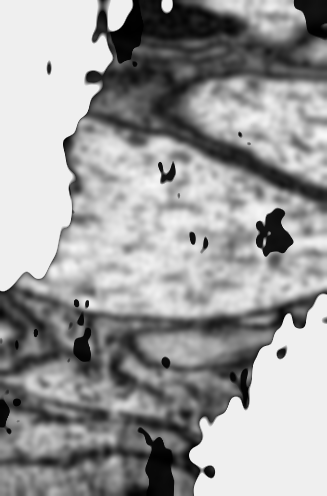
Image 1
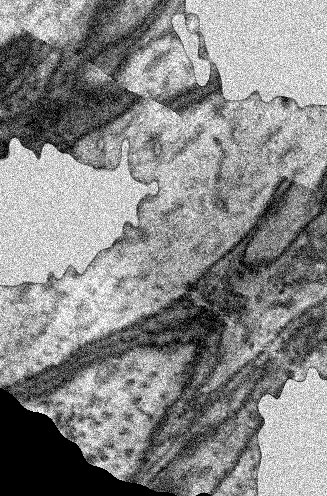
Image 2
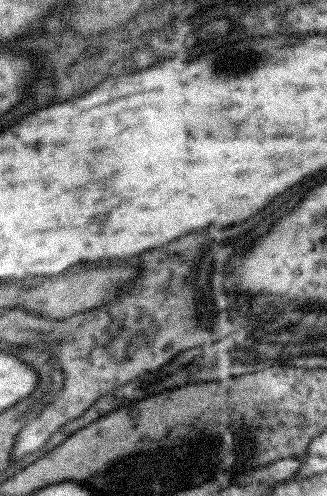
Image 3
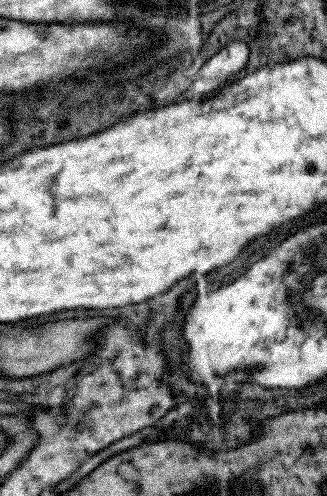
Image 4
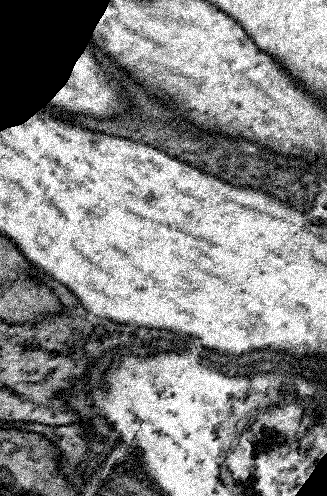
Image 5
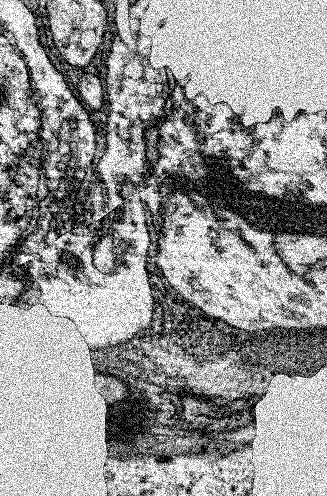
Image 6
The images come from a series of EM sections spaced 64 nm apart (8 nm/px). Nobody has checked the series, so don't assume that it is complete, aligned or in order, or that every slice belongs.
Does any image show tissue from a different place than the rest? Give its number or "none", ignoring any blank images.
6

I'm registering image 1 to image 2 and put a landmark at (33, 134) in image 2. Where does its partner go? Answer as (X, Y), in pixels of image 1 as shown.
(130, 90)

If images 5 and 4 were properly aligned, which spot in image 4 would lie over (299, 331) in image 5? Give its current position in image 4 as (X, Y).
(273, 196)

